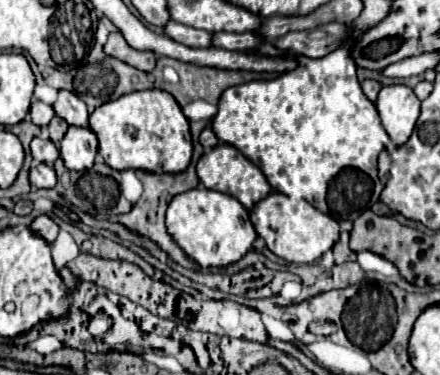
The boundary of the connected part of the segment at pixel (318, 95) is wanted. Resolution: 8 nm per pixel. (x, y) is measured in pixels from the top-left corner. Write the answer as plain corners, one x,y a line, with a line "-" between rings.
353,40
317,60
297,55
299,66
273,80
257,80
227,88
213,120
217,138
235,146
245,158
261,168
275,192
303,198
335,220
343,220
343,212
345,220
355,220
379,200
383,184
377,176
377,156
389,142
375,104
363,94
355,76
355,64
349,56
351,44

